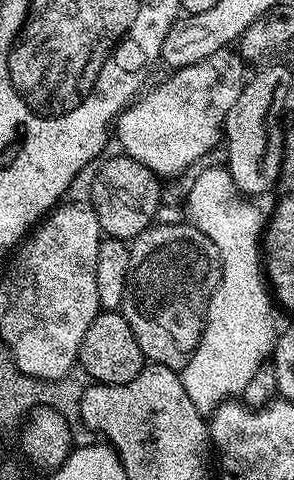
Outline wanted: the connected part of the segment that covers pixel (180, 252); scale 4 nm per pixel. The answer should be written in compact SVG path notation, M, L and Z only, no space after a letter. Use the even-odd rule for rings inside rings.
M152 224L129 245L129 270L120 312L131 323L146 362L168 369L187 367L205 329L205 312L221 278L215 243L194 225Z

